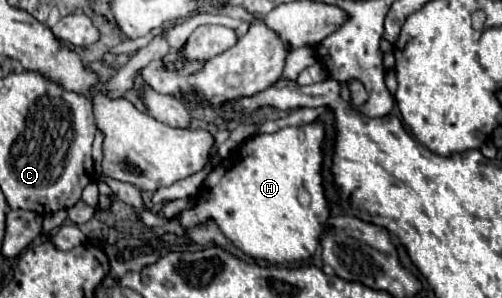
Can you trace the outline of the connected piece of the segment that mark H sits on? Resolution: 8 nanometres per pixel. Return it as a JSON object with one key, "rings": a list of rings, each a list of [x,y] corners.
{"rings":[[[305,124],[305,126],[289,126],[281,128],[275,134],[253,136],[249,142],[239,146],[225,162],[213,168],[213,172],[205,178],[201,192],[197,196],[197,204],[191,210],[181,212],[179,222],[183,228],[201,224],[209,218],[217,220],[223,234],[241,248],[247,256],[269,260],[269,262],[299,262],[307,260],[315,254],[319,246],[319,236],[325,230],[325,222],[329,218],[329,208],[325,200],[325,192],[321,186],[321,142],[325,138],[325,130],[321,124]]]}

